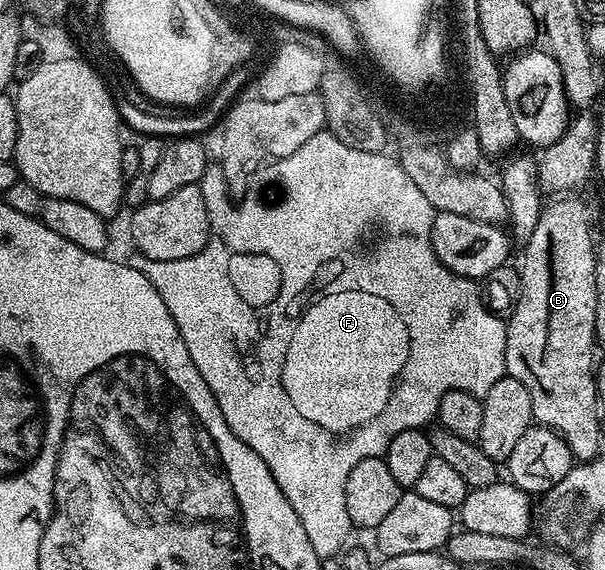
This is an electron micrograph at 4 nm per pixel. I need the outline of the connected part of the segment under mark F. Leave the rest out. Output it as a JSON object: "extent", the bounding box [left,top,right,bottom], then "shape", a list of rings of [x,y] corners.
{"extent":[127,131,506,535],"shape":[[[322,131],[311,135],[311,139],[307,139],[307,143],[303,143],[303,147],[299,147],[299,151],[294,151],[291,155],[287,155],[283,159],[264,166],[263,172],[260,174],[260,177],[262,176],[261,185],[255,186],[254,189],[252,186],[238,200],[242,200],[238,205],[233,202],[236,200],[229,192],[229,185],[225,182],[225,175],[221,170],[220,164],[210,164],[199,182],[203,203],[207,203],[207,215],[209,216],[209,238],[203,247],[203,251],[199,251],[187,259],[171,259],[170,261],[148,261],[146,257],[136,251],[130,252],[130,257],[127,257],[127,264],[135,271],[147,275],[151,287],[155,287],[155,291],[159,291],[159,295],[163,298],[163,303],[167,303],[167,311],[171,311],[171,319],[175,319],[175,327],[179,327],[179,335],[183,339],[183,343],[187,343],[187,351],[191,351],[191,363],[195,363],[195,367],[199,367],[199,375],[203,375],[203,383],[207,383],[207,387],[211,387],[211,391],[215,395],[215,403],[219,403],[219,411],[223,411],[223,419],[227,419],[227,427],[231,427],[233,434],[243,443],[247,443],[247,447],[251,447],[251,451],[255,451],[255,455],[259,455],[259,459],[263,459],[263,463],[267,463],[275,483],[279,483],[279,491],[283,491],[283,495],[287,495],[287,503],[291,503],[291,507],[295,507],[295,515],[299,515],[299,523],[303,523],[303,531],[307,531],[310,535],[317,535],[317,533],[345,533],[347,531],[350,532],[354,528],[351,519],[347,515],[347,475],[351,475],[351,467],[355,467],[355,463],[359,463],[368,457],[384,458],[391,439],[395,439],[395,435],[399,431],[425,429],[430,424],[428,421],[434,420],[437,417],[437,408],[443,399],[443,395],[447,395],[447,391],[458,389],[483,399],[487,395],[487,391],[491,391],[491,387],[495,387],[495,383],[499,383],[499,379],[506,376],[506,322],[498,314],[493,313],[486,307],[482,286],[474,278],[456,277],[450,269],[443,267],[443,263],[439,263],[439,259],[431,247],[430,227],[432,225],[434,207],[427,199],[421,197],[419,189],[415,187],[414,180],[407,176],[402,176],[399,178],[401,180],[399,182],[395,178],[397,161],[394,156],[393,158],[389,156],[388,152],[368,153],[367,151],[359,151],[355,147],[347,147],[347,143],[343,143],[335,134]]]}

